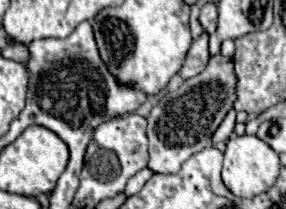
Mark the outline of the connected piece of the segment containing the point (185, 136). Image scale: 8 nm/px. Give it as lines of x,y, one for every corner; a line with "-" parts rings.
214,55
208,67
180,85
172,87
148,115
148,169
162,175
172,175
194,153
212,145
212,133
234,105
236,75
232,73
232,59

